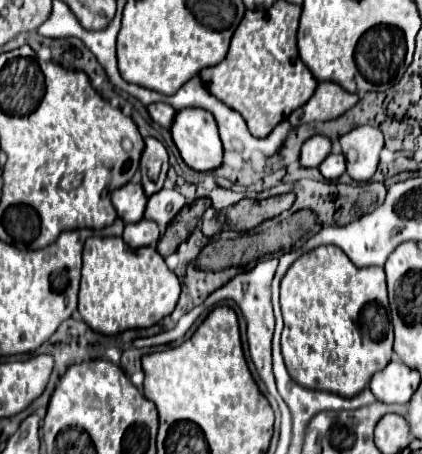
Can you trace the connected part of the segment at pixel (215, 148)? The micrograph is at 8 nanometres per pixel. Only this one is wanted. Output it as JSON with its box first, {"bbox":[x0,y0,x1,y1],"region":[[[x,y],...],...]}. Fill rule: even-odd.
{"bbox":[170,109,222,171],"region":[[[180,109],[170,125],[170,135],[184,163],[194,171],[212,171],[222,163],[222,143],[210,111]]]}

